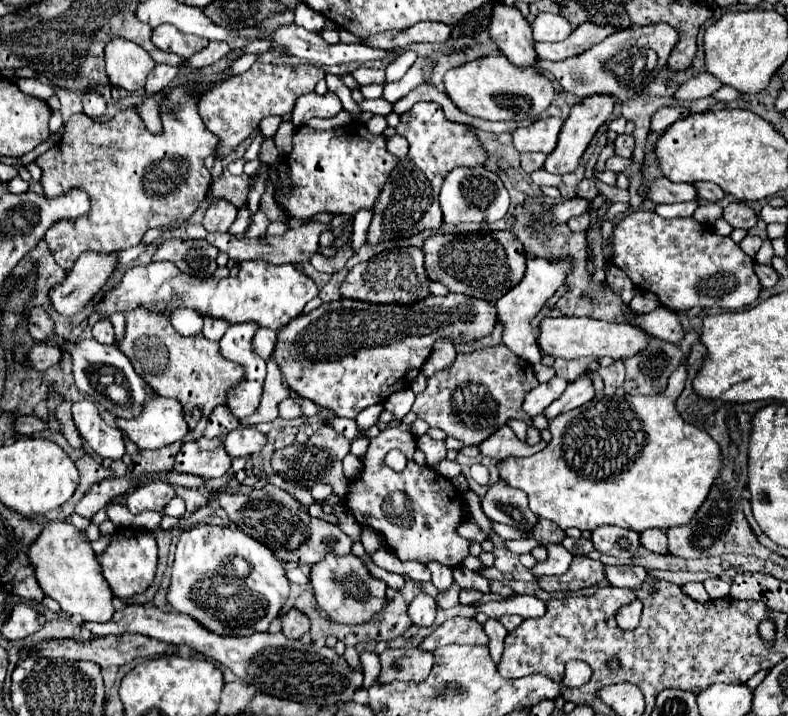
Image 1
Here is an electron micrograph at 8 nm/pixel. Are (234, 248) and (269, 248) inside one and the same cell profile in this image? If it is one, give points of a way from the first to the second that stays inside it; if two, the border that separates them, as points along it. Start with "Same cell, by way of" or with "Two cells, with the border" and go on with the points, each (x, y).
Same cell, by way of (251, 247)

